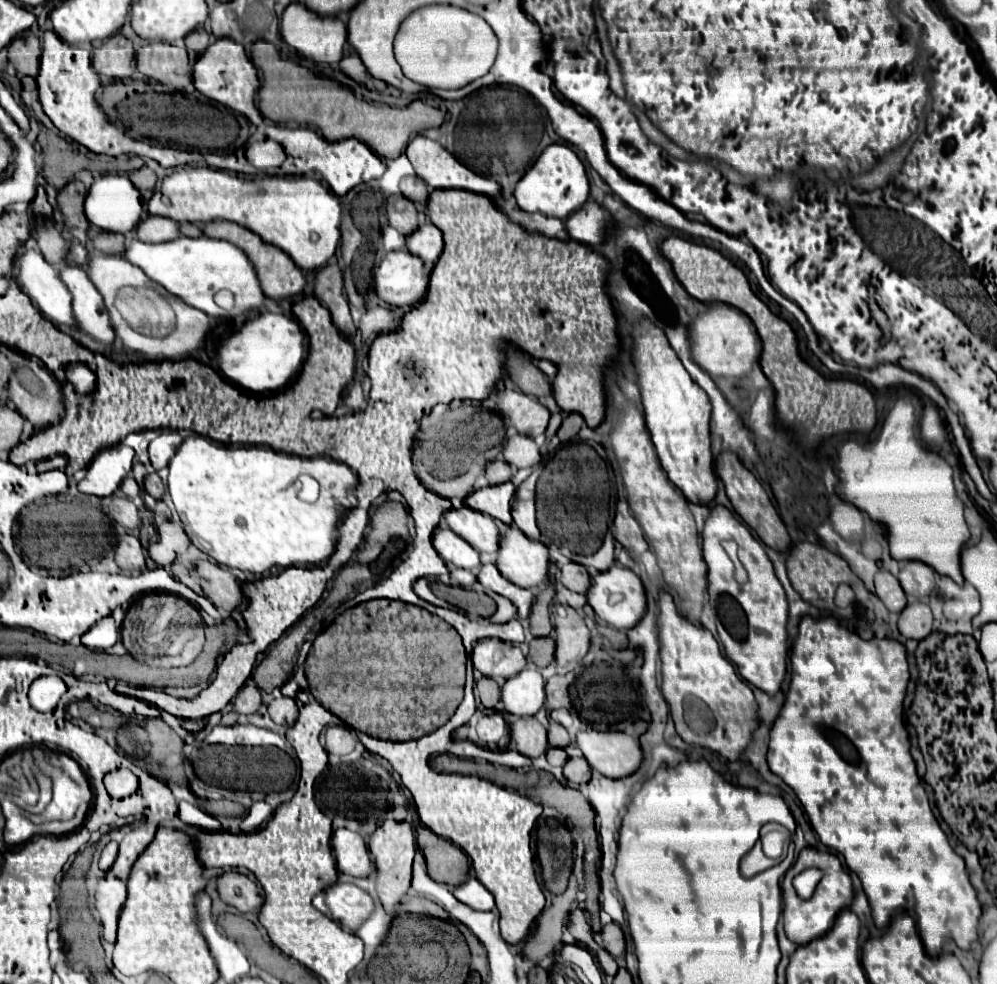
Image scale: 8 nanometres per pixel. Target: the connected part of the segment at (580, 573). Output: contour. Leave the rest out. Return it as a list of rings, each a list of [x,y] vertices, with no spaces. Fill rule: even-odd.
[[[567,563],[565,567],[561,567],[559,569],[559,581],[575,593],[587,593],[591,587],[591,577],[589,577],[587,569],[579,563]]]

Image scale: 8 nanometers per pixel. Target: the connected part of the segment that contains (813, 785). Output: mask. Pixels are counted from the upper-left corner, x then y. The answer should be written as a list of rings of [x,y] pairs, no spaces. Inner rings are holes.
[[[803,617],[799,623],[799,635],[795,639],[793,645],[793,653],[791,653],[791,685],[789,685],[789,693],[785,699],[785,705],[781,709],[781,715],[777,717],[777,721],[771,727],[771,739],[769,739],[769,751],[767,751],[767,763],[771,773],[775,773],[777,777],[783,779],[783,783],[787,783],[797,799],[801,801],[811,827],[818,835],[821,843],[843,856],[846,867],[850,872],[857,873],[857,877],[861,879],[863,891],[869,897],[871,909],[873,909],[873,921],[877,925],[877,929],[885,929],[889,919],[895,913],[909,913],[915,919],[915,925],[919,929],[919,935],[923,939],[923,945],[927,949],[927,953],[931,957],[939,955],[945,941],[953,939],[955,945],[963,951],[969,951],[971,943],[977,941],[977,925],[979,925],[979,917],[981,917],[981,903],[977,899],[975,889],[969,883],[969,875],[965,869],[963,859],[953,851],[953,847],[949,845],[947,835],[943,833],[943,829],[939,827],[937,819],[933,817],[933,811],[929,809],[929,799],[925,789],[919,783],[919,775],[917,775],[917,767],[915,761],[911,757],[911,743],[909,743],[909,735],[905,731],[905,723],[903,723],[903,701],[907,695],[907,685],[909,685],[911,673],[909,673],[909,661],[907,661],[907,651],[899,641],[889,641],[883,639],[881,643],[875,641],[863,641],[861,637],[857,637],[855,633],[849,633],[849,629],[845,629],[837,619],[829,617],[829,619],[811,619],[811,617]]]

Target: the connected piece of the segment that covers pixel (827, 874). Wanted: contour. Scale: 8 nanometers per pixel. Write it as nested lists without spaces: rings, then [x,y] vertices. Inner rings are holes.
[[[807,847],[799,853],[797,861],[793,863],[793,867],[785,873],[783,879],[783,923],[785,923],[785,933],[789,937],[791,943],[795,945],[805,945],[817,937],[821,937],[823,933],[829,931],[829,927],[833,925],[833,921],[837,919],[839,911],[847,909],[853,901],[853,887],[851,887],[851,877],[849,873],[843,869],[841,861],[837,859],[837,855],[833,853],[825,853],[825,851],[817,851],[813,847]],[[809,867],[817,867],[823,871],[823,879],[819,881],[819,889],[815,889],[815,895],[811,899],[801,899],[797,897],[791,881],[795,875],[799,875],[801,871],[809,869]]]

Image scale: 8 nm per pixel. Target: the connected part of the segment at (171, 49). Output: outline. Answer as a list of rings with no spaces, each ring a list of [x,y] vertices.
[[[149,43],[137,51],[137,69],[163,85],[185,89],[191,85],[191,65],[185,47],[171,43]]]

